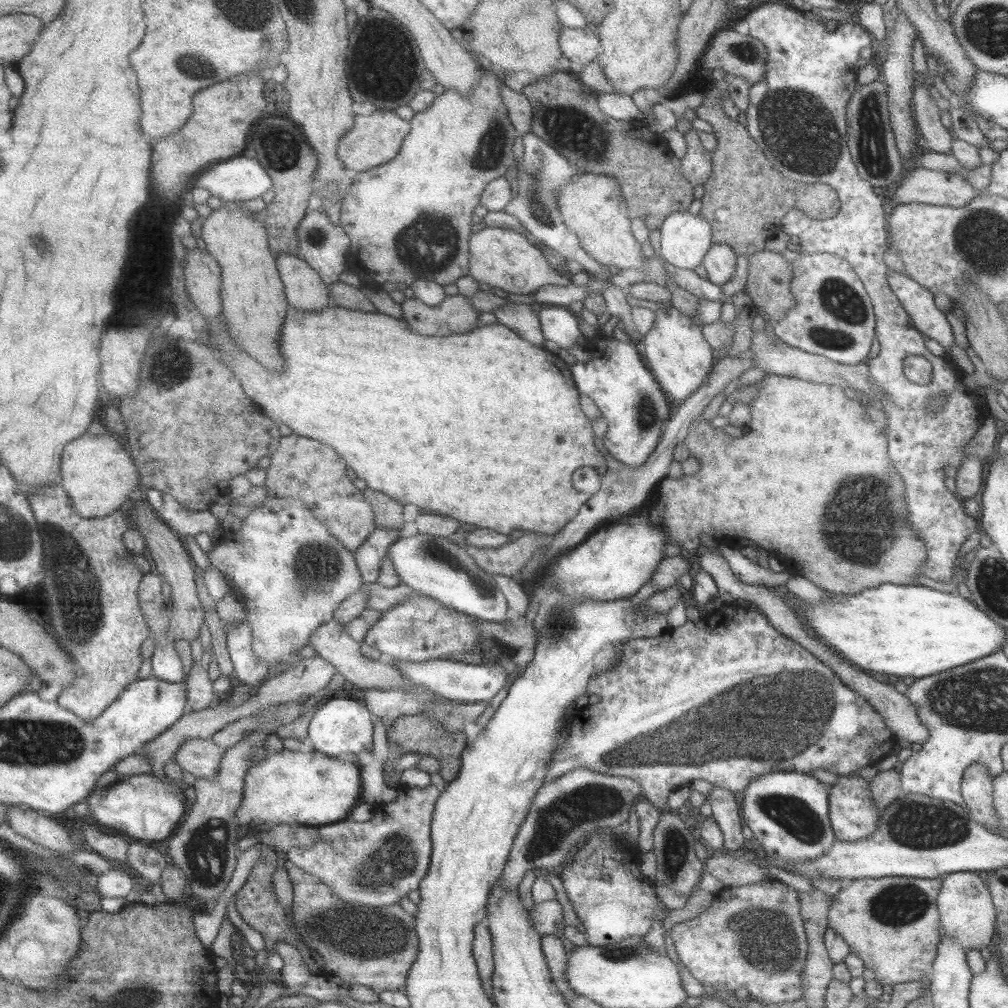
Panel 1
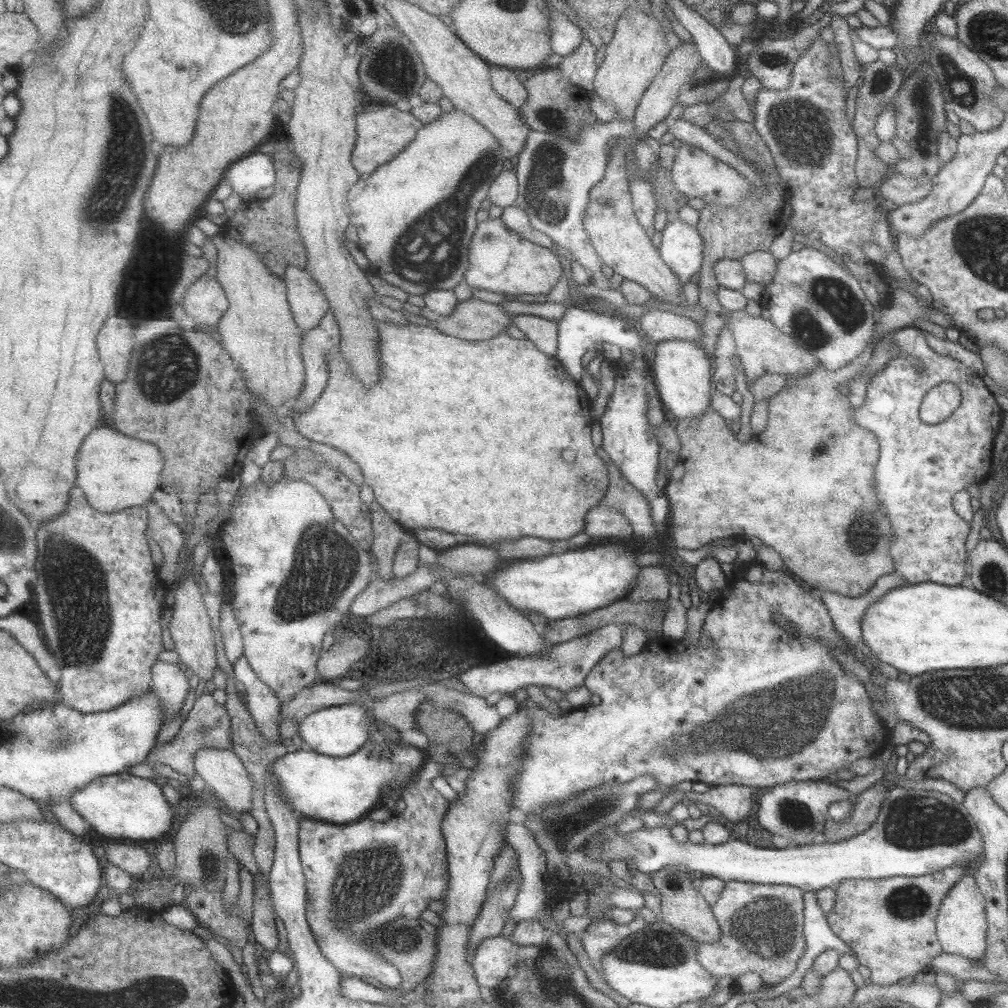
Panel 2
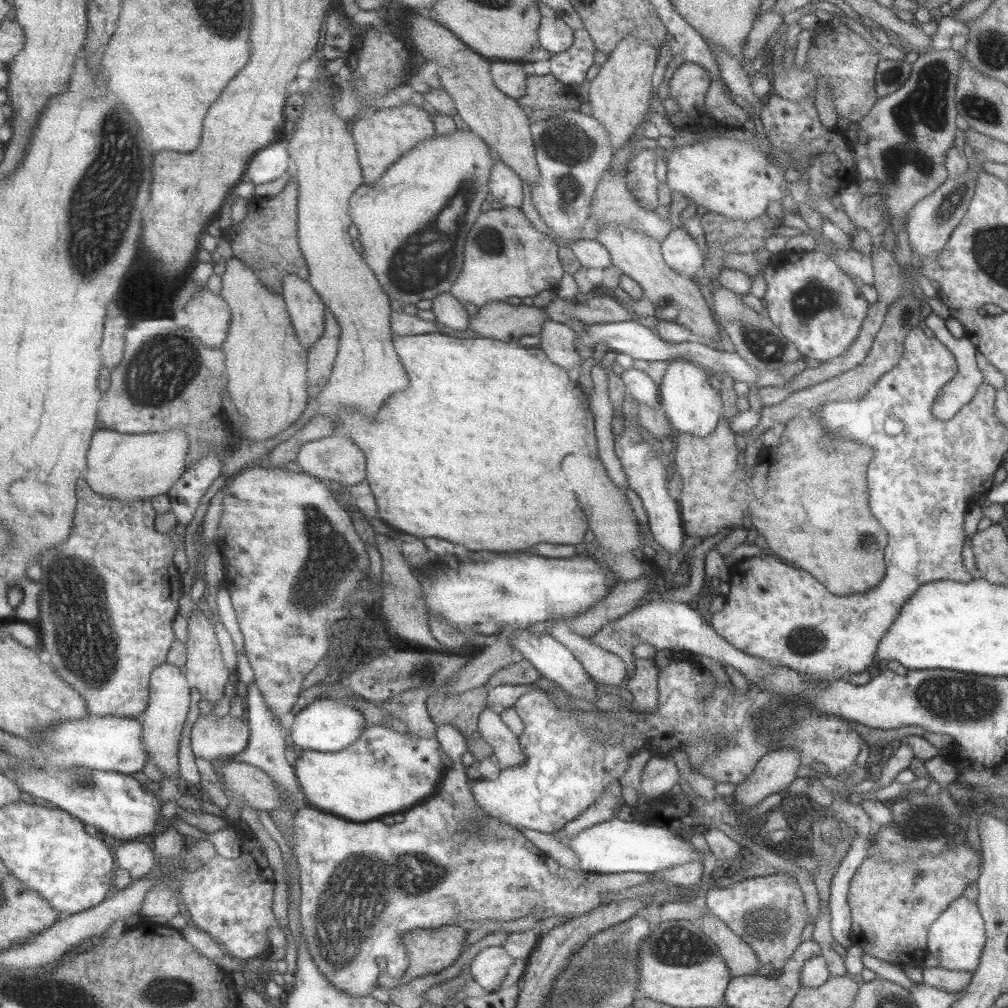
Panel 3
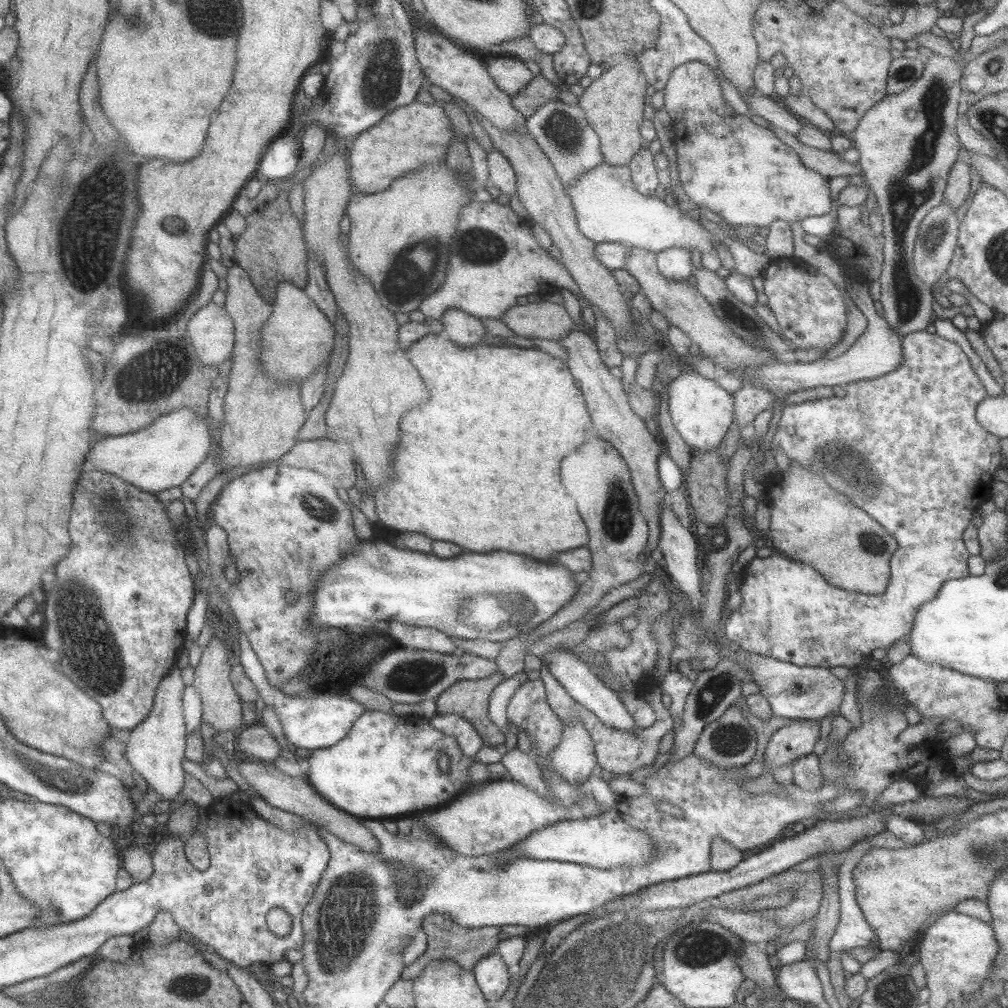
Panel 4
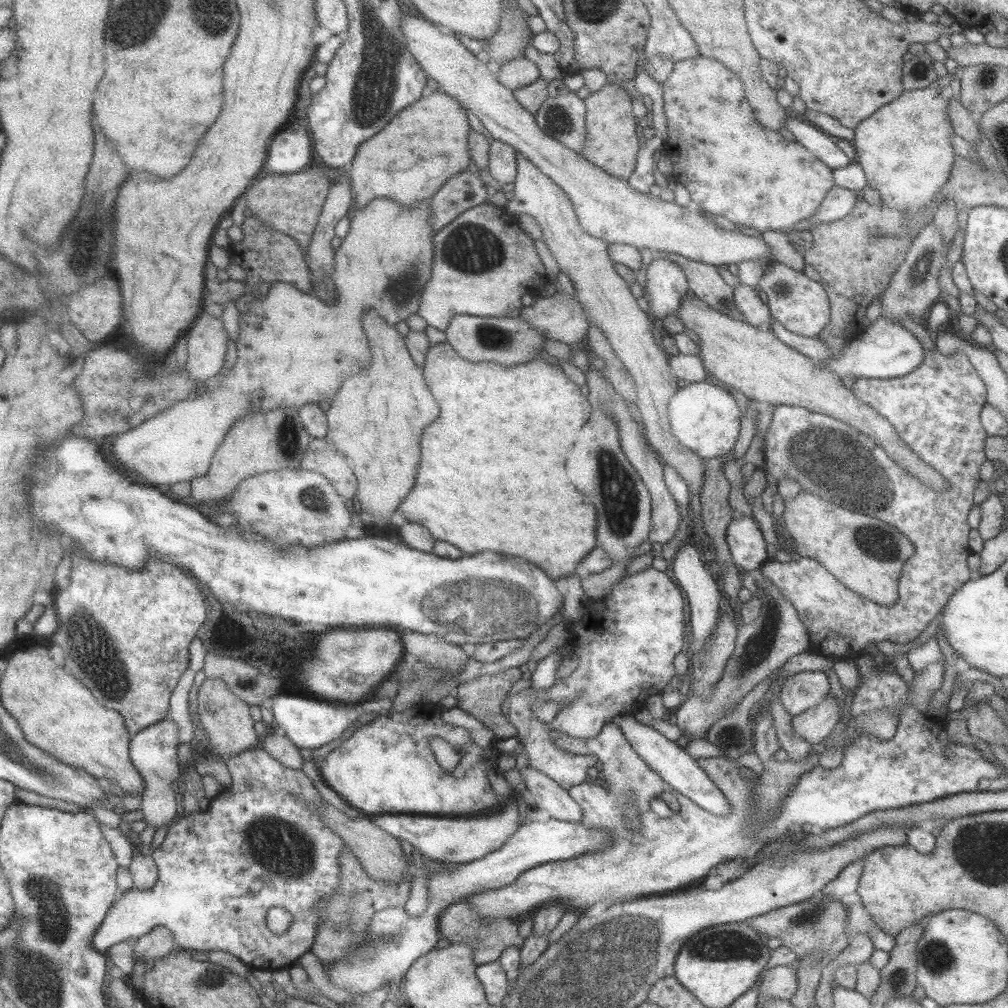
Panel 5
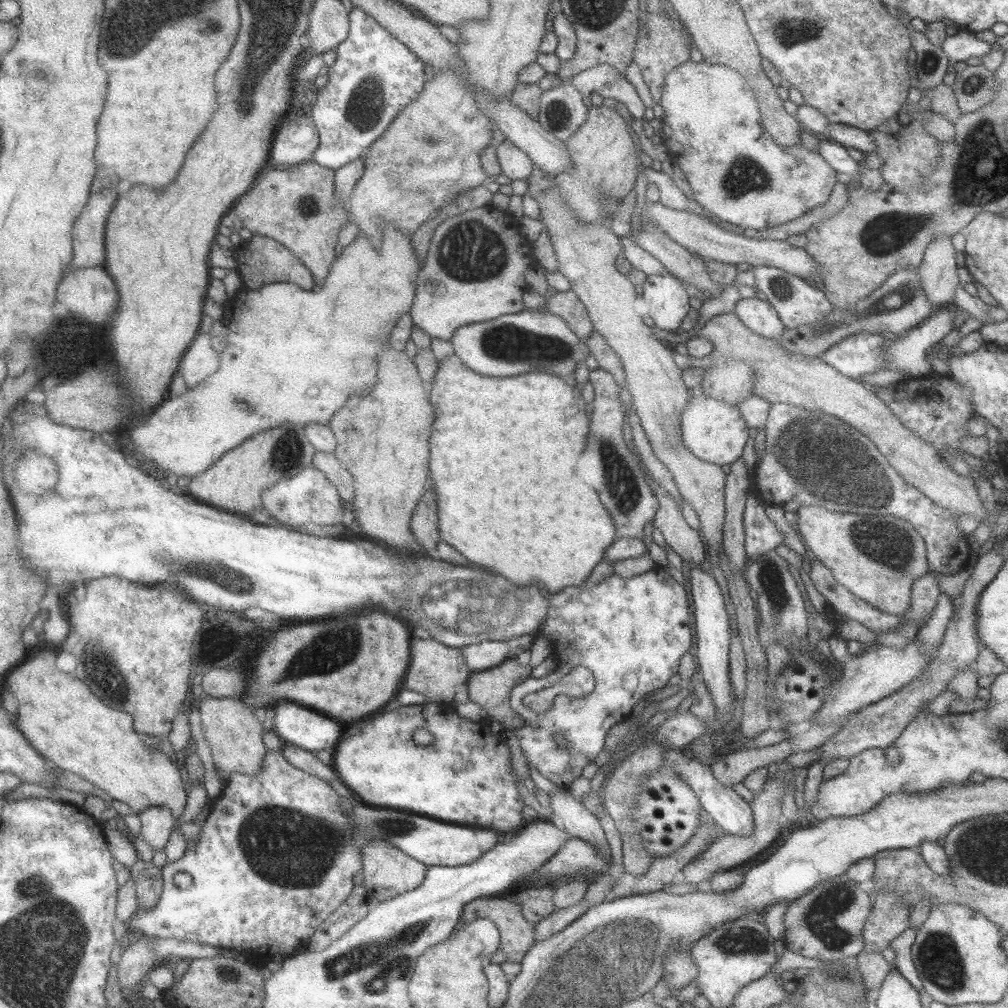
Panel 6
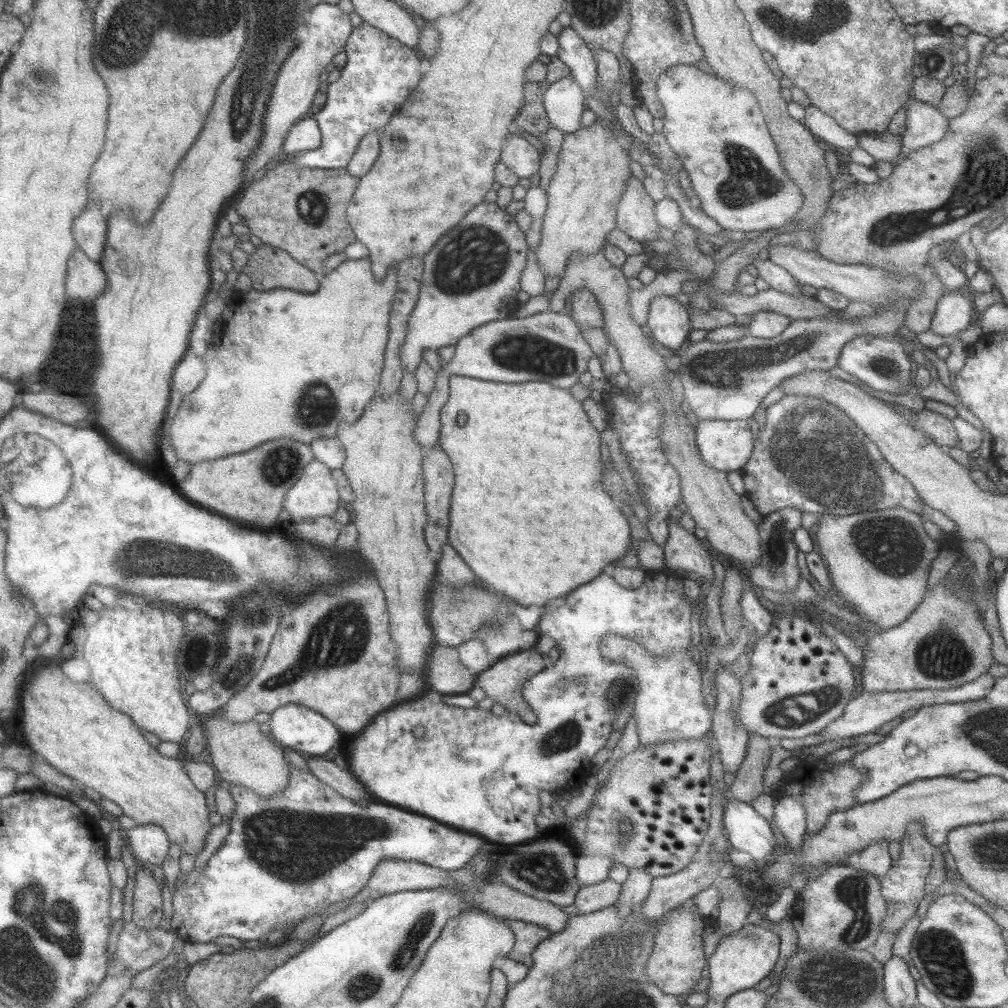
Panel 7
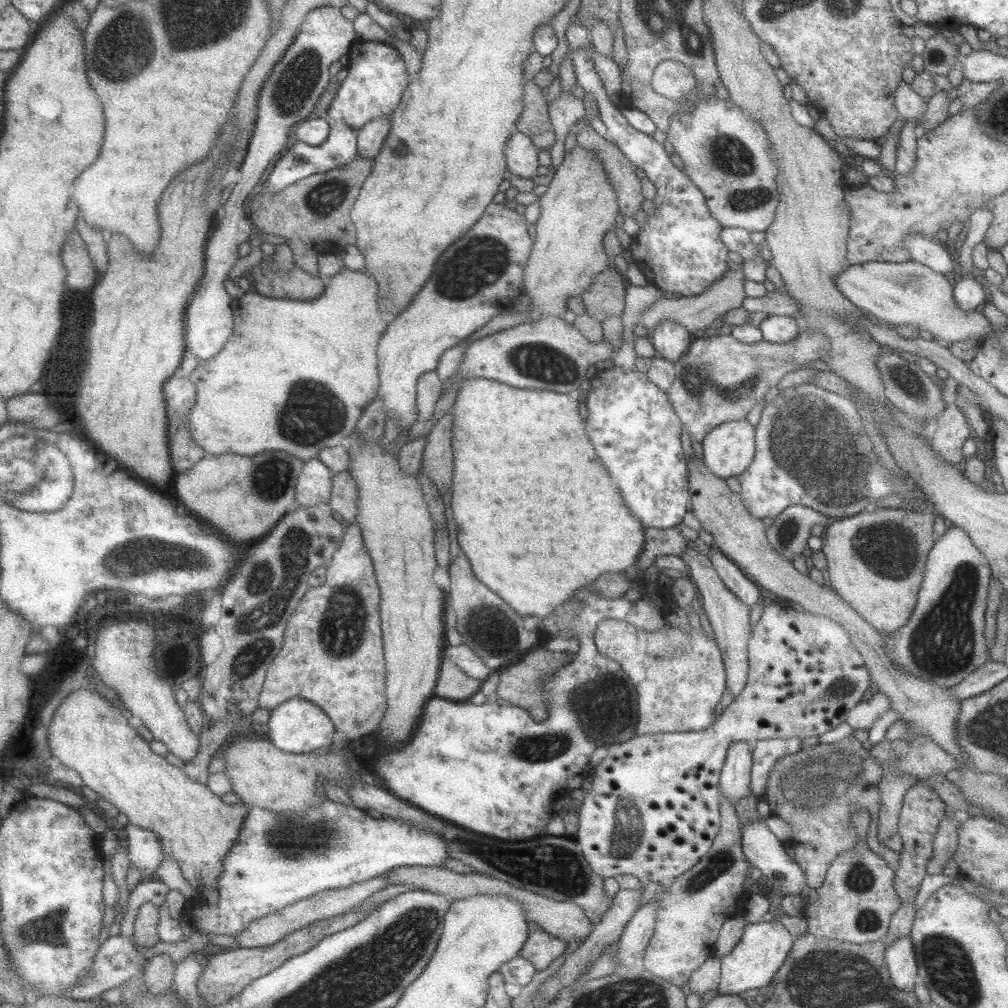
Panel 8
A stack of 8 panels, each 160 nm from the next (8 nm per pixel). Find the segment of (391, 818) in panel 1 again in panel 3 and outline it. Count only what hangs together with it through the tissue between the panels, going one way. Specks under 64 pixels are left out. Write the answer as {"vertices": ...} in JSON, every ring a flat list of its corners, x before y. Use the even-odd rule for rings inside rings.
{"vertices":[[441,724,441,726,435,728,435,736,437,742,439,742,439,745,441,746,441,750,447,755,447,758,449,758,449,766,445,768,445,772,443,772,443,776,441,776,441,779,443,780,439,780,439,786,435,789,435,792,430,797,427,797,422,803,408,808,402,822,387,825,383,824,383,822,377,822,377,820,369,820,369,822,357,822,357,824,355,824,355,822,347,822,347,820,317,810,311,806,300,806,298,811,294,814,291,841,289,841,289,843,299,868,299,918,304,942,315,966,321,971,321,974,323,974,325,979,330,980,331,986,335,986,339,992,345,992,345,994,353,995,354,997,370,995,373,988,379,988,377,983,379,972,387,972,391,978,402,978,408,965,407,953,402,945,404,943,402,942,402,934,411,929,430,929,433,927,453,925,463,921,509,921,521,918,522,916,534,916,539,919,544,919,545,917,549,918,557,915,571,915,573,918,585,914,587,911,591,910,591,908,595,908,597,903,600,903,607,895,611,895,612,892,640,885,649,879,655,878,664,880,665,882,668,882,671,887,693,887,694,885,699,884,703,863,701,860,698,860,698,862,686,862,685,864,680,864,679,866,674,866,670,869,664,868,663,870,658,870,657,872,650,874,609,873,605,875,590,873,581,870,580,867,561,868,555,860,539,851,533,843,523,837,520,830,509,827,508,824,496,821,491,817,485,819,484,816,481,815,480,808,476,806,472,794,470,793,468,787,469,780,466,777,465,768,460,759,461,755,467,752,467,741,463,739,463,735,461,735,461,733,451,724],[441,782,449,784,449,794,437,794,437,790,441,788],[474,820,478,822,477,830,475,827,472,827]]}

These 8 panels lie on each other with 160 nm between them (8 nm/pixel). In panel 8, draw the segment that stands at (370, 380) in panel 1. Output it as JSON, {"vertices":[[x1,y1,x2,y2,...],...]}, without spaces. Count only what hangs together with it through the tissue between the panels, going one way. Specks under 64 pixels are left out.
{"vertices":[[485,378,465,379,459,386,451,413,451,440,452,474,451,511,456,524,456,540,460,547,460,553,468,558,472,573,497,596,500,596,517,614,521,616,531,615,544,619,553,612,553,608,561,606,581,586,591,584,599,574,603,572,621,572,625,568,635,564,637,556,642,548,645,528,634,517,631,517,621,496,611,482,611,476,601,466,599,456,595,456,595,450,591,448,591,442,587,440,583,418,577,410,577,400,571,400,567,394,547,390,533,389,521,390,511,388,507,384]]}

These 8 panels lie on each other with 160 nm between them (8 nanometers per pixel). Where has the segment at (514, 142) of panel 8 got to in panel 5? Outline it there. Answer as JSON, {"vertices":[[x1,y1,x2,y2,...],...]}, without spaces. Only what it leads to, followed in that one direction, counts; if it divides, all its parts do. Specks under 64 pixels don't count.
{"vertices":[[500,140,488,144,488,163,485,170,499,184,514,182,516,175,515,149]]}

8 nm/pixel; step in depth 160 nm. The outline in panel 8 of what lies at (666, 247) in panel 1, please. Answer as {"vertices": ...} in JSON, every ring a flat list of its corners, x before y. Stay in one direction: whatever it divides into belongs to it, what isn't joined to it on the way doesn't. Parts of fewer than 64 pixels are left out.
{"vertices":[[670,320,658,322,649,331,649,341,654,347,655,355,671,364,685,356,694,337,686,328]]}

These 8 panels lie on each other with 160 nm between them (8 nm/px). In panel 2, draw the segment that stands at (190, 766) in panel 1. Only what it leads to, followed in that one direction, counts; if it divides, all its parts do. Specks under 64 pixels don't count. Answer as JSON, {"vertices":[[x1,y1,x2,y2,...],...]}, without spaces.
{"vertices":[[199,748,193,755,195,774,203,779,206,790,213,792,223,802,227,812,240,816,248,812,250,796,255,788,251,777,247,775,243,762,232,750,215,750,215,748]]}

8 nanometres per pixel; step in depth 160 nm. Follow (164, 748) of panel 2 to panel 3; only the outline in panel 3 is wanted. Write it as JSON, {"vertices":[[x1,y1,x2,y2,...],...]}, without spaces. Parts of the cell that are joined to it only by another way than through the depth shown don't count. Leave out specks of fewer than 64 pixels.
{"vertices":[[212,710,209,714,198,714,197,720,191,726,190,740,193,758,211,761,231,757,245,750,249,740,249,728,244,718,231,718,229,715,218,718]]}

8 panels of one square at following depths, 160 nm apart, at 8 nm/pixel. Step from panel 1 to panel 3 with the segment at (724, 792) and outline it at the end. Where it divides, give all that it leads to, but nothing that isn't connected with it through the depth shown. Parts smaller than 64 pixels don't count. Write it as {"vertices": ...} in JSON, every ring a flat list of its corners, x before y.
{"vertices":[[777,749,763,755,751,775,737,783,727,801,739,802,747,808,759,804,763,798,776,792,784,792,796,778,799,757,795,749]]}

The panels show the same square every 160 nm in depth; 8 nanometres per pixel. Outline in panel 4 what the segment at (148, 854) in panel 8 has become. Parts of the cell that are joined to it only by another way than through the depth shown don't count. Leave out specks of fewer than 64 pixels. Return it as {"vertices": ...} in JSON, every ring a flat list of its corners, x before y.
{"vertices":[[175,665,157,683,151,712,130,731,125,747,128,765,145,779,147,788,160,795,160,801,171,801,184,786,181,761,186,749,187,732,185,732,185,718,181,709,184,685,179,673,180,668]]}

